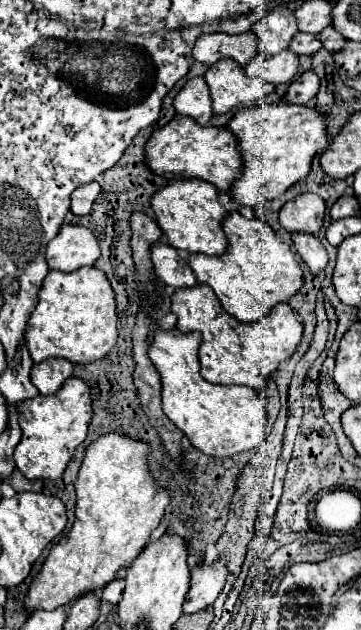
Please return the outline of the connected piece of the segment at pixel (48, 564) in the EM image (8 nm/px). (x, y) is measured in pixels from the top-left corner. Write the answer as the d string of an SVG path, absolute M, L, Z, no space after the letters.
M106 434L100 436L96 442L92 442L86 448L84 460L80 464L80 472L76 476L76 520L68 534L60 538L54 548L50 550L42 570L36 574L32 580L28 594L26 594L26 608L28 610L56 610L60 606L70 604L74 598L96 592L104 588L108 582L116 578L116 574L122 568L128 568L134 558L142 552L146 538L152 534L152 530L160 524L164 510L170 502L170 494L166 490L158 490L154 478L148 474L146 466L146 456L148 454L148 444L140 440L132 440L122 434Z

